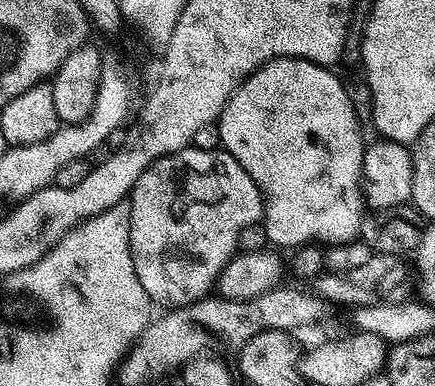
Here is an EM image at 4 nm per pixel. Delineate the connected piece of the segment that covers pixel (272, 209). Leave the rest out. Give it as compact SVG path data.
M277 57L275 61L261 65L250 78L244 81L228 99L228 103L222 109L222 114L218 116L216 124L222 140L221 148L225 149L227 153L231 153L236 159L236 163L240 163L240 167L244 167L244 171L248 171L248 175L252 175L256 187L262 192L264 217L268 222L268 237L271 242L276 239L298 239L301 246L313 246L315 243L322 247L346 245L361 234L362 222L368 216L362 191L362 150L364 148L362 130L364 129L358 120L356 111L353 110L350 98L351 90L347 86L342 86L341 79L334 72L333 68L317 65L315 61L305 61L299 57Z

